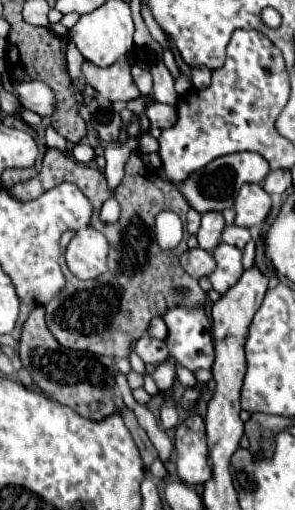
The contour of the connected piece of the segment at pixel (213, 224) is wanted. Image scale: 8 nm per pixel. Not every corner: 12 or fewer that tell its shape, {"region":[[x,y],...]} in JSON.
{"region":[[218,211],[202,213],[198,245],[212,251],[220,243],[224,217]]}

